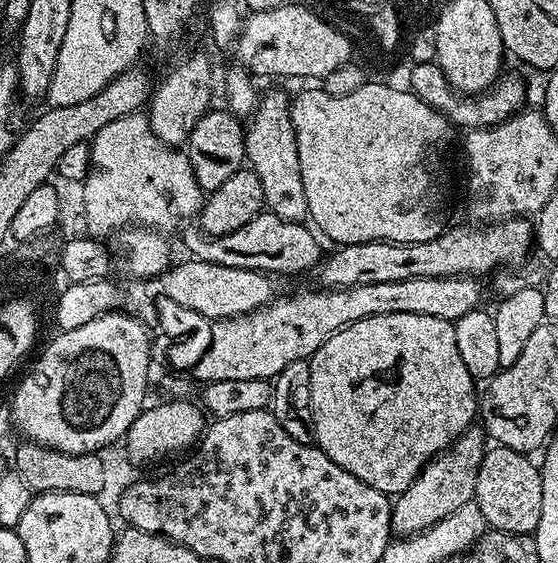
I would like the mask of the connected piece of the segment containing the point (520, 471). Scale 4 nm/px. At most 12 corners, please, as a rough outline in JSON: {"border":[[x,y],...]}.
{"border":[[492,446],[474,503],[498,532],[535,533],[539,467]]}

